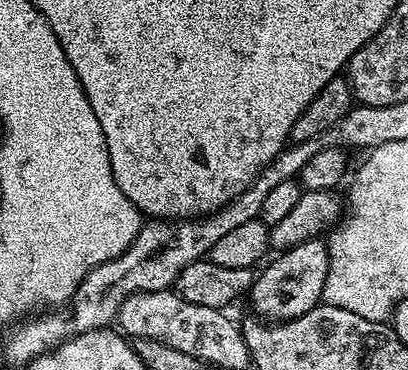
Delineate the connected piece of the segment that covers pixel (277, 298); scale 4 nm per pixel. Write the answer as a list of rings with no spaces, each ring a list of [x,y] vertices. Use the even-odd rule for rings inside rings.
[[[320,238],[309,239],[287,251],[280,252],[268,260],[269,267],[262,266],[254,278],[247,299],[253,302],[256,316],[267,321],[284,321],[303,317],[311,308],[322,302],[322,285],[326,281],[328,267],[328,248]],[[265,267],[265,268],[264,268]],[[263,315],[263,316],[261,316]]]

